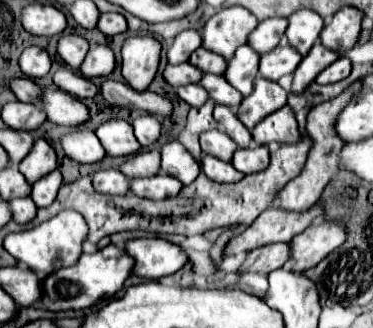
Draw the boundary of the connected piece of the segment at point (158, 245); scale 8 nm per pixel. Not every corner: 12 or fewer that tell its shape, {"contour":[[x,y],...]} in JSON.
{"contour":[[163,238],[129,240],[133,274],[159,280],[189,260]]}

